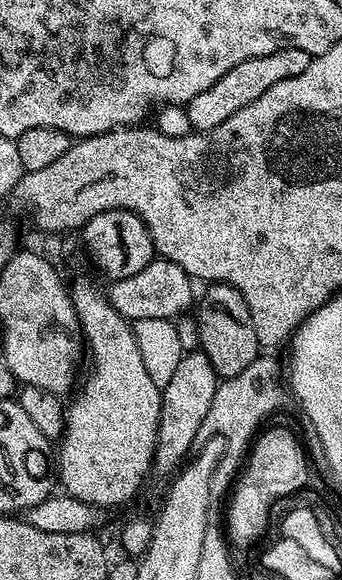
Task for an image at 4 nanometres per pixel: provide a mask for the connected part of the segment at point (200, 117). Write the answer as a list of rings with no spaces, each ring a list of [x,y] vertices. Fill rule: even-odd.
[[[290,47],[270,51],[270,55],[258,55],[254,59],[246,59],[238,63],[238,67],[230,67],[230,71],[226,71],[226,75],[222,75],[222,79],[218,79],[214,87],[206,87],[206,91],[194,95],[194,99],[188,101],[186,112],[189,126],[197,133],[208,133],[214,127],[218,127],[218,123],[226,123],[226,119],[230,119],[234,111],[254,103],[258,95],[266,95],[266,91],[270,91],[274,83],[282,83],[282,79],[302,75],[302,71],[310,67],[312,58],[311,53],[302,51],[298,47]]]

